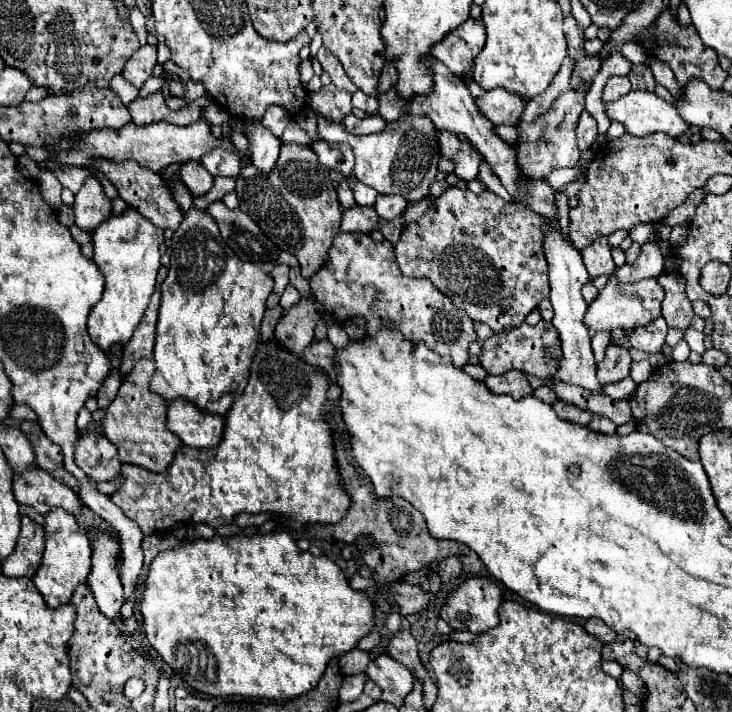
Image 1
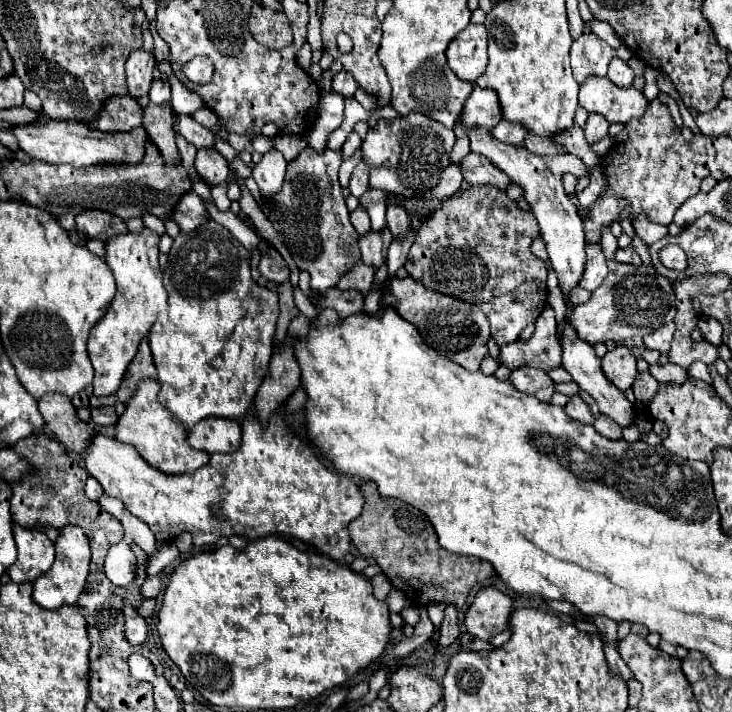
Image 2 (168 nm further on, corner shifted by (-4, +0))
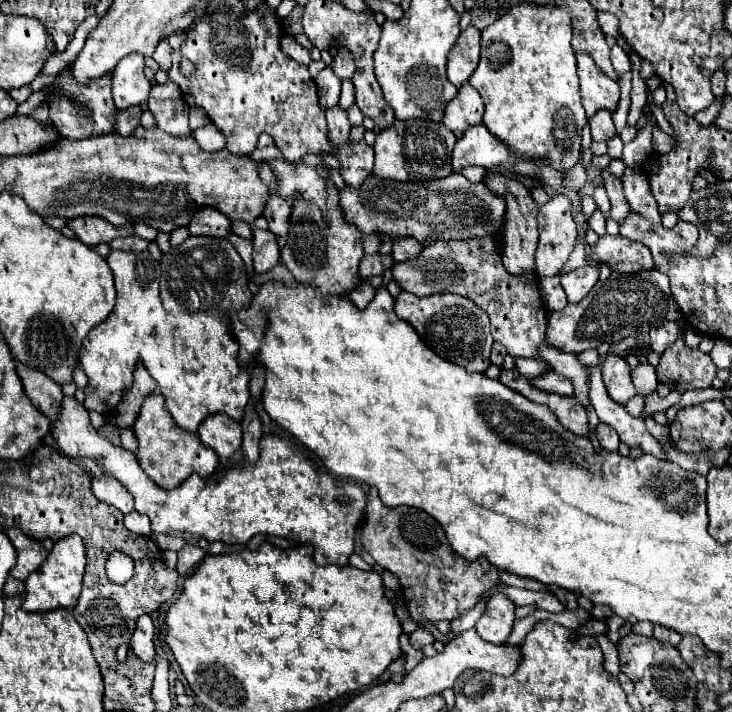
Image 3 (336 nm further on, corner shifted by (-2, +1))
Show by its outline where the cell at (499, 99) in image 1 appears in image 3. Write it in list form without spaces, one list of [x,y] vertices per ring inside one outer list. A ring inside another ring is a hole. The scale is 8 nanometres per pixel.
[[[465,82],[459,88],[459,96],[445,110],[443,124],[447,124],[451,132],[457,132],[457,130],[465,132],[471,126],[481,124],[483,114],[485,114],[485,104],[483,104],[481,94],[469,82]]]

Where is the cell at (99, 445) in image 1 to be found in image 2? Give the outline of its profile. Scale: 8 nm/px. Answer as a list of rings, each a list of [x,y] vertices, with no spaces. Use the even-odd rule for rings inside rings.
[[[47,393],[47,397],[39,399],[39,411],[45,419],[45,425],[55,433],[65,449],[83,455],[95,429],[91,423],[83,423],[77,417],[71,399],[59,393]]]

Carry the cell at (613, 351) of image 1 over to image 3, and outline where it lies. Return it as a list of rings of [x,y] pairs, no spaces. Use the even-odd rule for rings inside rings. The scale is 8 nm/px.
[[[619,354],[605,356],[603,382],[609,396],[619,404],[625,404],[629,398],[635,396],[635,388],[631,384],[631,366]]]

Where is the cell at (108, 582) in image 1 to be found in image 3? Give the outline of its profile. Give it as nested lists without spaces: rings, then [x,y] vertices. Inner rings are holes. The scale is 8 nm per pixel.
[[[149,615],[140,616],[137,619],[137,628],[127,642],[127,648],[139,656],[143,662],[155,660],[155,648],[153,648],[153,621]]]

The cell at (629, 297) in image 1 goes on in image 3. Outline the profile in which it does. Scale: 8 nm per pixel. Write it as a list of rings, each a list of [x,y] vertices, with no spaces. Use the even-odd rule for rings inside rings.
[[[657,268],[637,274],[611,274],[605,282],[597,282],[585,300],[567,304],[563,310],[553,312],[547,324],[547,338],[563,352],[581,354],[589,348],[597,348],[599,342],[617,344],[627,336],[649,334],[665,320],[679,320],[681,310],[669,290],[669,278]]]

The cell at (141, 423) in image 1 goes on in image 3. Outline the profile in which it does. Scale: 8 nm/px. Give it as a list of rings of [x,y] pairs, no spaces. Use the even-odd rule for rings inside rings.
[[[155,392],[149,394],[133,424],[133,432],[139,444],[137,448],[139,466],[145,470],[147,476],[151,476],[151,480],[155,480],[161,488],[167,488],[167,490],[181,484],[193,472],[197,472],[203,478],[213,476],[215,468],[219,466],[219,456],[211,448],[203,446],[195,434],[189,434],[183,428],[177,428],[169,412],[165,412],[165,406],[161,412],[161,404],[163,404],[161,394],[155,394]]]

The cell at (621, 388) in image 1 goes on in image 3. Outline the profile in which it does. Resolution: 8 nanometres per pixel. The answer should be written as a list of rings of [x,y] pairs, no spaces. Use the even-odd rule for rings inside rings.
[[[635,395],[625,405],[626,410],[631,416],[640,417],[640,414],[644,407],[644,397]]]

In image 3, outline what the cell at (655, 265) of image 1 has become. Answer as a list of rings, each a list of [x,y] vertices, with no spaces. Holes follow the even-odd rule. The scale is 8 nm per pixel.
[[[625,168],[625,174],[621,180],[623,180],[625,198],[627,198],[629,206],[633,208],[633,212],[639,214],[641,218],[649,220],[651,224],[659,224],[661,214],[657,210],[657,202],[653,200],[653,194],[649,192],[649,184],[645,180],[645,174],[641,170]]]

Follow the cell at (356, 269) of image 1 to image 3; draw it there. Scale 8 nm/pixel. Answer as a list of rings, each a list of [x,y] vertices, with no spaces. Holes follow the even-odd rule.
[[[403,290],[395,298],[395,312],[399,318],[409,322],[417,330],[421,340],[425,340],[425,344],[441,358],[463,366],[471,374],[483,372],[491,364],[489,352],[493,346],[493,336],[489,330],[489,316],[469,298],[457,294],[433,294],[419,298]]]

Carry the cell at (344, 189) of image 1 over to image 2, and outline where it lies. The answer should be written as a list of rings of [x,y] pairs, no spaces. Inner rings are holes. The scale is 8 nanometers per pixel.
[[[361,205],[351,213],[351,223],[353,223],[353,227],[355,227],[355,231],[359,235],[363,235],[363,233],[369,231],[369,215],[363,211]]]

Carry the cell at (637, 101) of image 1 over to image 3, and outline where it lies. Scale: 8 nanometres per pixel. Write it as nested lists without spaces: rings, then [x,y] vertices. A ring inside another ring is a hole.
[[[577,54],[577,74],[581,84],[581,100],[585,114],[591,118],[597,110],[609,110],[611,114],[619,104],[619,84],[603,74],[589,54]]]

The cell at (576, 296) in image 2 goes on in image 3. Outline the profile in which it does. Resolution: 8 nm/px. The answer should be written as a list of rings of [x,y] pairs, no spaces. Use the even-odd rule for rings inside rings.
[[[559,276],[539,278],[539,288],[541,288],[541,296],[543,296],[547,308],[561,310],[561,308],[565,308],[569,304],[567,294],[565,294],[563,286],[559,284]]]

